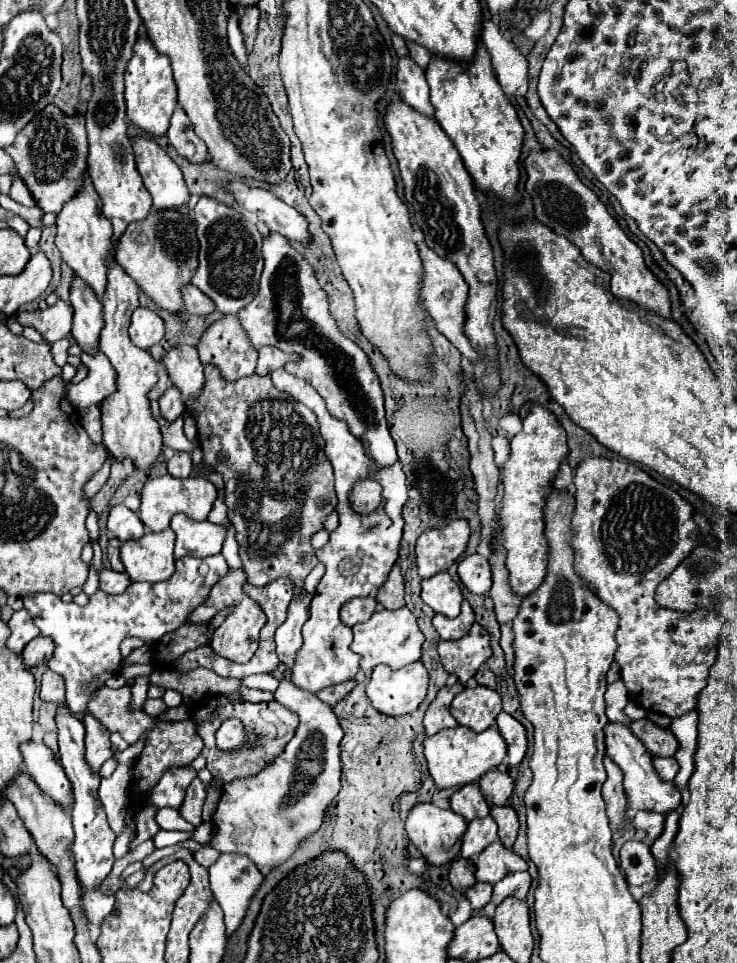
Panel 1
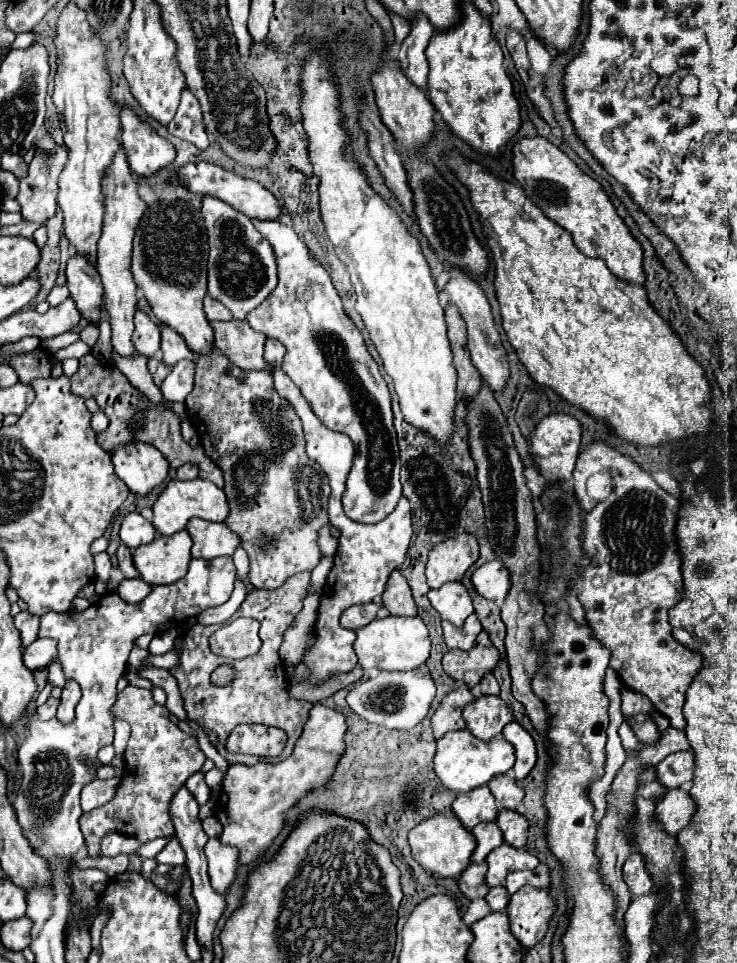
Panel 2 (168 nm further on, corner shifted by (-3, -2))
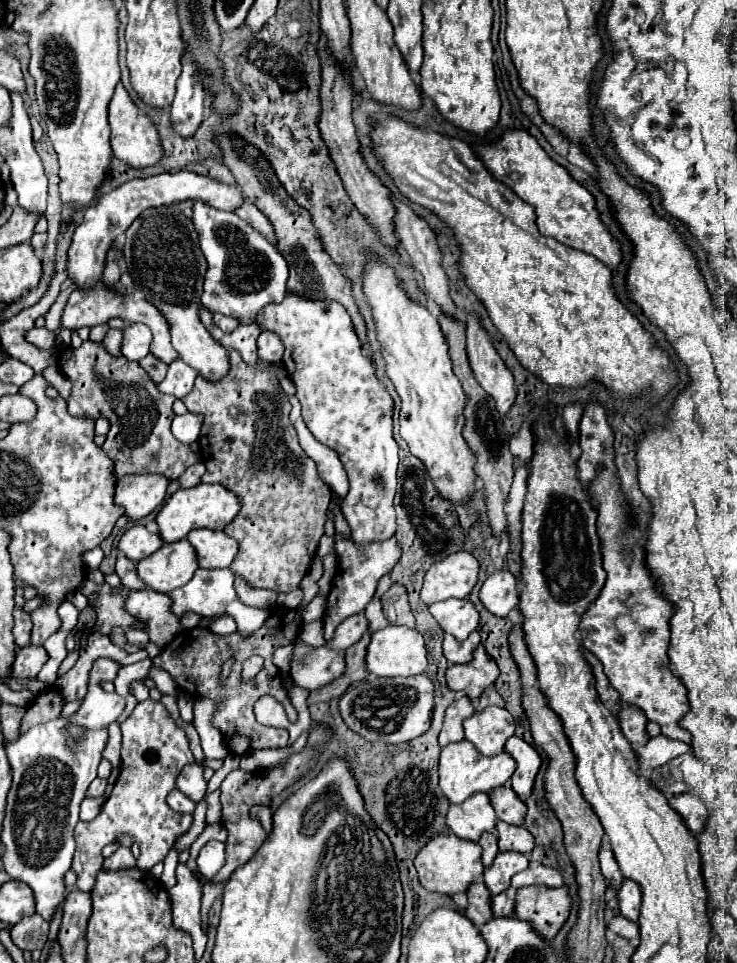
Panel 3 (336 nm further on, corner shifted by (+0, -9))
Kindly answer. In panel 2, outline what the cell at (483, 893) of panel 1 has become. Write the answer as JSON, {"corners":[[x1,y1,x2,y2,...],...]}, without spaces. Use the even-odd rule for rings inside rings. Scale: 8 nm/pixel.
{"corners":[[495,886,495,888,489,890,489,894,487,894,485,900,489,902,491,910,497,912,497,910,505,910,505,908,507,908,507,904,509,904,509,894,507,894,507,890,505,890,503,886]]}

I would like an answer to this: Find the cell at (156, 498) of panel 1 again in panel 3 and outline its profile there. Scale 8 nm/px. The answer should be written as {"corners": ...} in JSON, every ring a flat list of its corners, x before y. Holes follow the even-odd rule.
{"corners":[[196,485,192,489,178,489,158,511,156,523,160,529,160,537,164,543,174,543,186,537,192,529,206,527,206,529,224,529,238,513,240,503,232,491,226,491,222,485]]}

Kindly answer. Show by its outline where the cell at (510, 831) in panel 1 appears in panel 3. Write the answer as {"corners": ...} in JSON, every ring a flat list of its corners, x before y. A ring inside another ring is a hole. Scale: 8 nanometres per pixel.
{"corners":[[504,821,496,823,498,833,498,847,500,851,516,851,516,853,530,853,534,847,534,837,528,829,518,825,508,825]]}

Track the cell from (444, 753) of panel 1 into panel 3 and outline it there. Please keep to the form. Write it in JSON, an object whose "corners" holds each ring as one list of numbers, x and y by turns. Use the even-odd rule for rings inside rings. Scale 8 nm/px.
{"corners":[[462,739,458,743,450,743,450,745,442,747,440,769,438,769,440,789,450,799,450,803,462,803,464,799,468,799,474,793,480,793,480,791,488,793,494,787,504,785,512,777,514,769,516,769,516,761,506,751,498,753,494,757,484,757,470,741]]}

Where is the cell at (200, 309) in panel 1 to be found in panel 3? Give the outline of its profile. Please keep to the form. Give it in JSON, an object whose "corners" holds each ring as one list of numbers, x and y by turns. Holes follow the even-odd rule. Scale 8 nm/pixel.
{"corners":[[214,315,214,321,216,321,216,325,218,325,224,333,230,333,230,331,234,331,234,329,240,325,234,317,226,317,226,315]]}

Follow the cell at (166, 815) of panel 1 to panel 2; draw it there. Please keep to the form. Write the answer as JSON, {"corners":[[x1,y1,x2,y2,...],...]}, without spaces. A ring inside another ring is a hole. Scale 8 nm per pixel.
{"corners":[[209,838,205,846,205,854,209,858,209,878,221,896,225,896,227,888,235,880,235,870,237,870,237,848,221,844,219,838]]}

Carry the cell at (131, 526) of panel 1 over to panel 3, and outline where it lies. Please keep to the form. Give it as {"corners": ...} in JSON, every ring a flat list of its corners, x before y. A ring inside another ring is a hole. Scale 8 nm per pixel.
{"corners":[[134,525,120,537,118,549,132,561,140,561,164,545,158,533,150,533,144,525]]}

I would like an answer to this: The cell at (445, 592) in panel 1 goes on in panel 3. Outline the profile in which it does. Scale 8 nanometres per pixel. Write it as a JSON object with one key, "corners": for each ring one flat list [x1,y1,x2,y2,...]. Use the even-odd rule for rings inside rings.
{"corners":[[446,599,440,603,432,603,430,613,438,621,438,625,458,641,466,639,476,629,480,619,478,611,468,599]]}

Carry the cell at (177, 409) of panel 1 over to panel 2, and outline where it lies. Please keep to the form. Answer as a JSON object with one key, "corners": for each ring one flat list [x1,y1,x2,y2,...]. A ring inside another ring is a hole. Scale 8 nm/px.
{"corners":[[181,360,173,366,171,374,163,380,161,392,167,402,185,402,185,396,193,390,193,376,195,376,195,362]]}

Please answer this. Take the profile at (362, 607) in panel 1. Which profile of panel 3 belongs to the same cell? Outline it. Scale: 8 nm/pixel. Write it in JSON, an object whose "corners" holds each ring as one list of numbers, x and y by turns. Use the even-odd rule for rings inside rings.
{"corners":[[358,613,358,615,352,615,348,619,344,619,336,631,334,631,334,637,326,643,326,647,330,649,348,649,350,645,354,645,364,633,368,631,368,619,364,613]]}

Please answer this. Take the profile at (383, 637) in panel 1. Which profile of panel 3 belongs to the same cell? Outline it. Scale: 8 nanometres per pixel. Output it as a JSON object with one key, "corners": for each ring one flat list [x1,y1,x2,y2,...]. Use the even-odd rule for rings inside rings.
{"corners":[[388,625,386,629,372,633,368,653,366,653,366,671,378,677,410,677,410,675,424,673,426,665,428,659,426,659,424,637,416,629]]}

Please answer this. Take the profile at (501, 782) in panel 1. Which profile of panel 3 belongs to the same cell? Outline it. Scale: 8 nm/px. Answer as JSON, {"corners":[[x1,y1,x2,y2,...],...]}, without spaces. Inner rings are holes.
{"corners":[[496,787,494,791,490,791,490,801,492,807,498,815,498,819,510,823,510,825,522,825,524,815,526,815,526,805,524,801,512,791,512,787]]}

